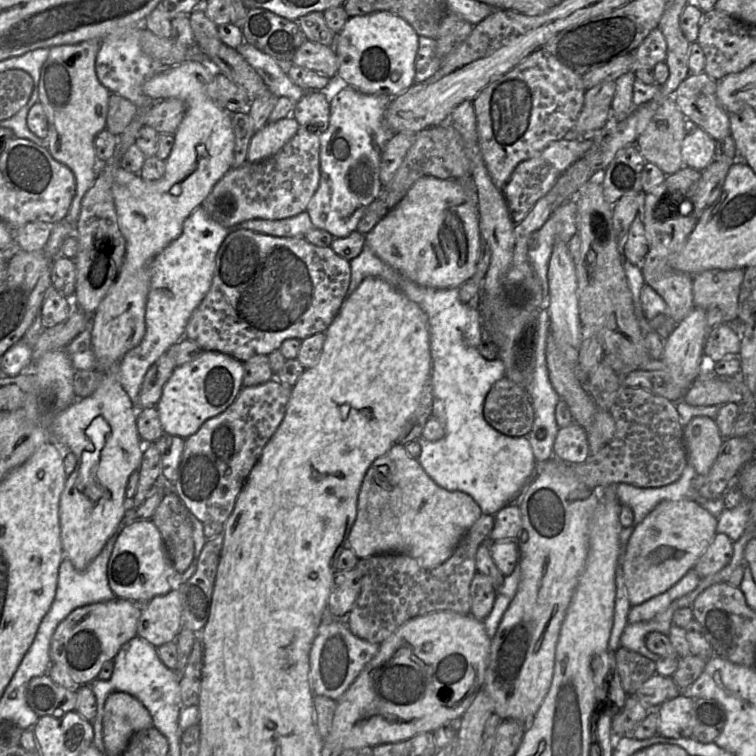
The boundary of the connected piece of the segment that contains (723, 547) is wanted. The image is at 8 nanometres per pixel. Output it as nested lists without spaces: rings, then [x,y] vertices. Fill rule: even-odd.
[[[715,534],[710,545],[693,567],[701,579],[716,574],[730,562],[733,543],[727,535]]]

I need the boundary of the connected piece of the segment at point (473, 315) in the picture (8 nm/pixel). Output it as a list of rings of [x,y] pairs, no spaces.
[[[366,245],[360,254],[350,261],[350,270],[351,278],[347,296],[366,277],[378,277],[387,281],[410,300],[417,303],[428,317],[432,358],[430,379],[433,392],[432,416],[443,423],[446,434],[442,439],[434,442],[421,437],[418,439],[421,453],[417,460],[424,471],[440,487],[448,491],[462,491],[470,495],[480,506],[482,514],[495,515],[504,506],[515,503],[520,492],[533,480],[537,462],[543,462],[554,457],[554,442],[560,429],[555,418],[555,408],[560,397],[549,380],[546,364],[546,342],[549,335],[549,317],[546,304],[545,308],[540,308],[538,314],[538,338],[535,347],[534,367],[524,382],[524,388],[530,396],[534,408],[533,426],[527,437],[511,437],[490,426],[483,414],[483,405],[487,393],[498,380],[505,376],[504,364],[499,357],[494,360],[485,359],[481,355],[479,347],[469,346],[463,339],[463,334],[476,334],[476,325],[480,325],[480,295],[475,295],[468,303],[463,303],[459,297],[459,288],[439,289],[420,286],[384,263]]]

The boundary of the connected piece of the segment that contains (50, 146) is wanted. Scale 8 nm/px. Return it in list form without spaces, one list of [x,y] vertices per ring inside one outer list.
[[[87,40],[77,44],[57,45],[49,48],[49,55],[41,67],[39,99],[49,123],[47,149],[52,157],[67,166],[75,177],[76,190],[69,211],[62,221],[76,227],[81,203],[94,184],[100,163],[94,140],[106,128],[110,91],[99,81],[96,57],[100,40]]]

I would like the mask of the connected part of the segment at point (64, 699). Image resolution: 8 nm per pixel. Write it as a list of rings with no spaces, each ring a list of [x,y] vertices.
[[[48,674],[34,677],[27,688],[27,702],[39,716],[59,716],[75,711],[77,691],[72,691],[54,683]]]

